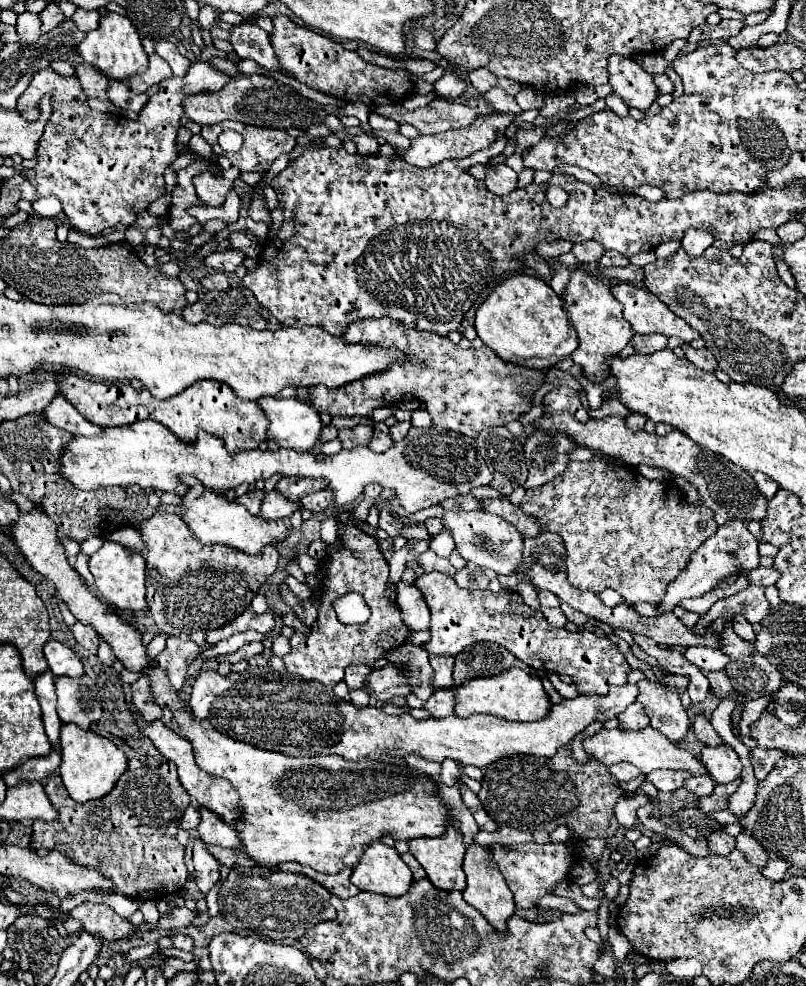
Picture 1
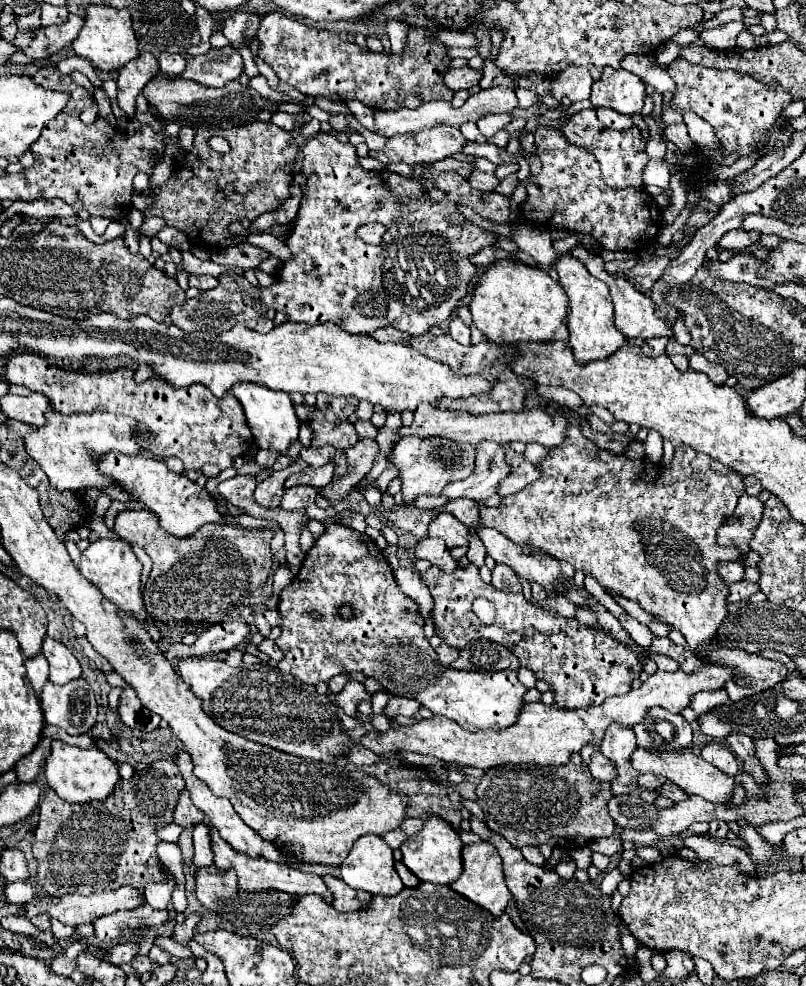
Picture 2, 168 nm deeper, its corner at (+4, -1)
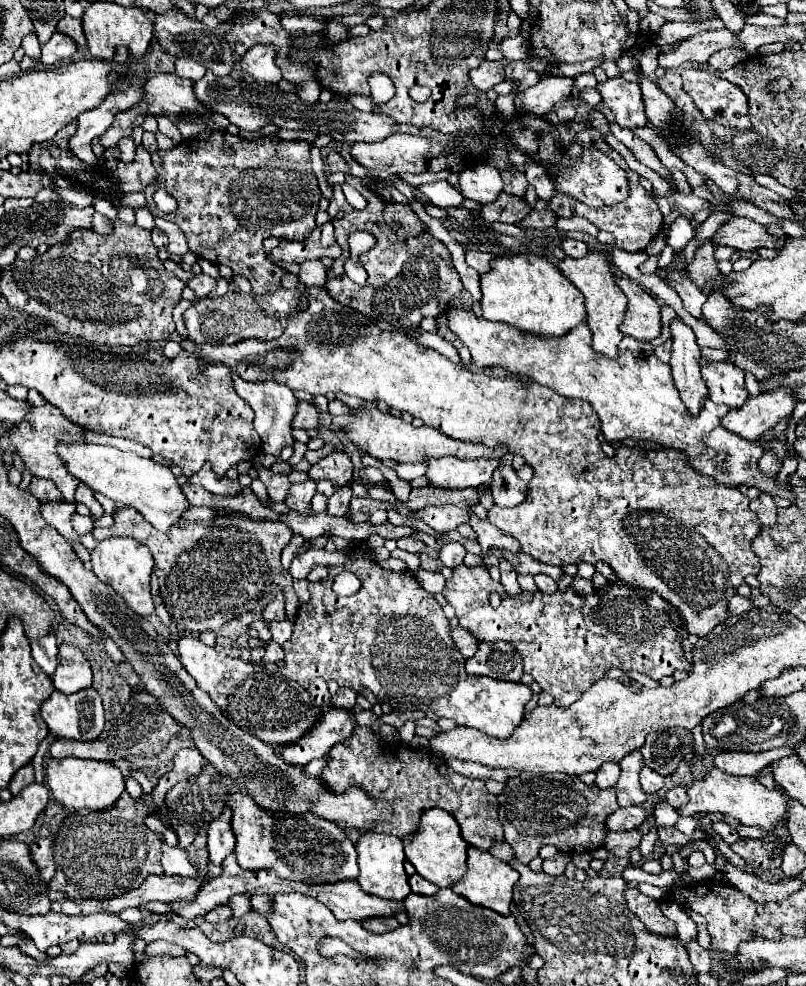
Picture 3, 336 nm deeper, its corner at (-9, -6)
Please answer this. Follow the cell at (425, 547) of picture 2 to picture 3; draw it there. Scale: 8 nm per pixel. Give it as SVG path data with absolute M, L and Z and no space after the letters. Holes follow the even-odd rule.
M449 543L439 551L439 561L451 569L459 567L463 563L463 557L465 557L465 549L461 543Z

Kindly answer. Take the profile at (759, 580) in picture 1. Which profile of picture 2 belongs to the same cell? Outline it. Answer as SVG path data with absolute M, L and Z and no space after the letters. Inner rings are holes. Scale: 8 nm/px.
M740 580L740 582L736 582L736 584L728 586L728 588L730 588L730 594L728 594L728 598L726 598L728 604L736 604L736 602L740 602L740 600L748 600L752 594L756 594L756 592L760 590L758 584L744 582L744 580Z

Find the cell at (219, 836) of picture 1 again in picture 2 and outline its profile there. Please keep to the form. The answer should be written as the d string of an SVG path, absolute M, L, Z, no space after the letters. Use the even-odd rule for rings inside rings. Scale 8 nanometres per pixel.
M212 828L212 850L214 850L214 866L220 868L222 872L234 870L236 876L238 876L240 890L246 890L246 892L280 890L280 892L294 894L294 896L300 896L300 894L320 894L324 898L324 902L332 904L332 892L324 884L322 876L318 876L318 874L306 874L306 872L300 872L300 870L294 870L294 868L288 868L288 866L282 866L282 864L276 864L276 862L266 862L264 858L250 858L246 854L238 854L238 852L234 852L228 846L228 842L224 842L216 834L214 828Z

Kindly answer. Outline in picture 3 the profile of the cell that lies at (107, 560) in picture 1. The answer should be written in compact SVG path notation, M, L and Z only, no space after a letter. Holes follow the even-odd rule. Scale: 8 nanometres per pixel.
M111 537L111 539L99 541L99 545L91 551L91 569L103 583L111 585L119 593L137 615L151 615L155 611L151 591L149 591L153 557L151 557L151 551L139 541L123 539L123 537Z

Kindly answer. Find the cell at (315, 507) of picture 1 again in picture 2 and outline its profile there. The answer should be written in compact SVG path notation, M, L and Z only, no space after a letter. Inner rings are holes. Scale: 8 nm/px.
M292 486L284 490L284 498L280 502L282 510L302 510L314 504L318 490L312 486Z

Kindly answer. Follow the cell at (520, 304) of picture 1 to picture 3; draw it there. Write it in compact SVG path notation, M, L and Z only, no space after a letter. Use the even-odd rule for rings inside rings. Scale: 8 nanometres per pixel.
M535 253L497 257L491 263L491 271L481 275L481 291L483 317L513 325L525 335L563 337L587 319L583 293L553 263Z

